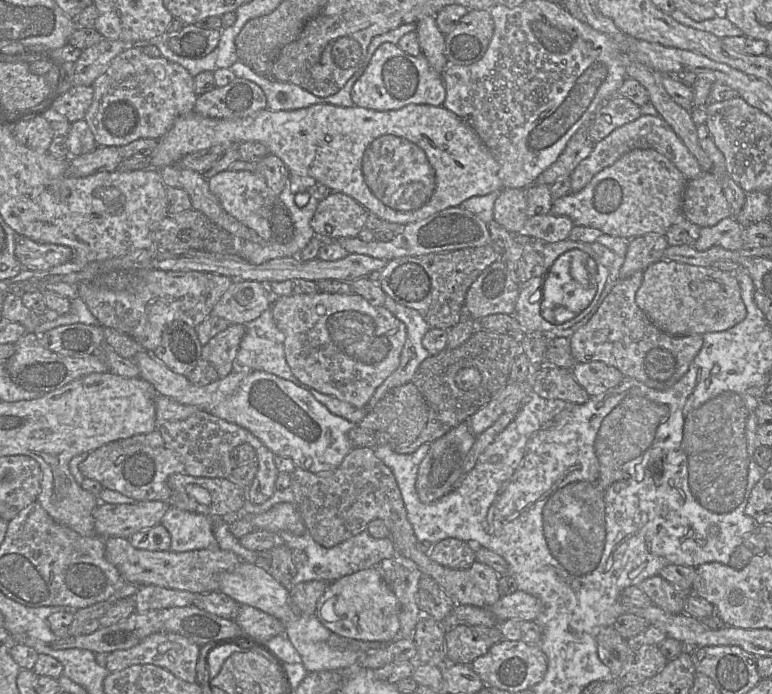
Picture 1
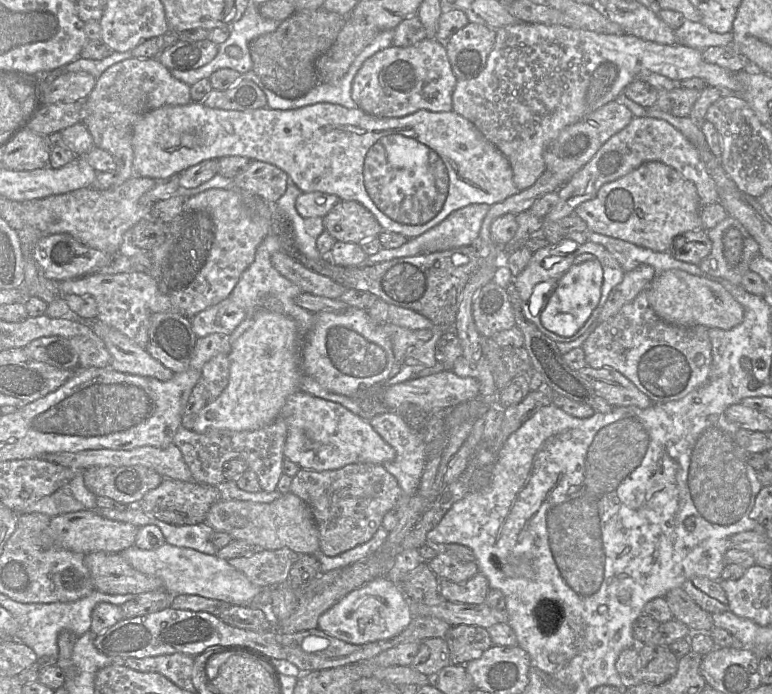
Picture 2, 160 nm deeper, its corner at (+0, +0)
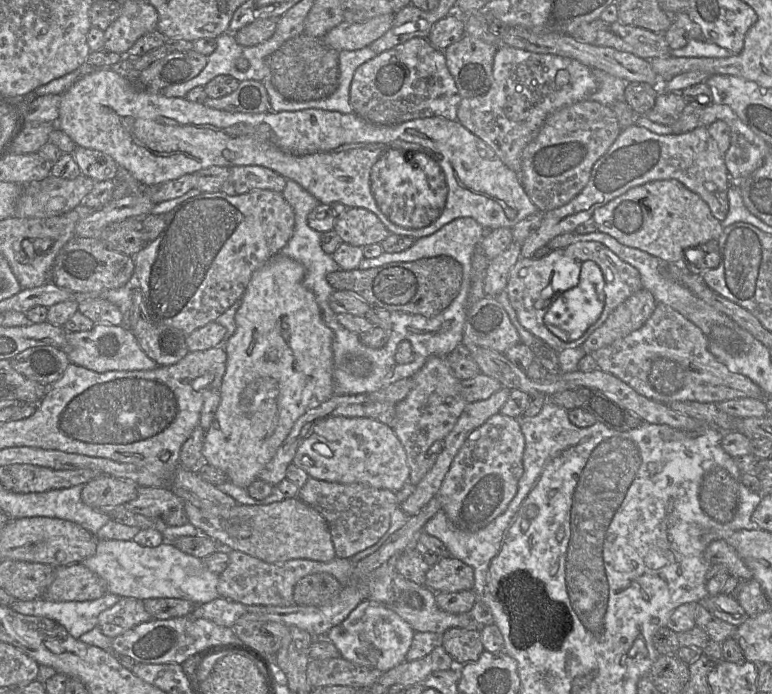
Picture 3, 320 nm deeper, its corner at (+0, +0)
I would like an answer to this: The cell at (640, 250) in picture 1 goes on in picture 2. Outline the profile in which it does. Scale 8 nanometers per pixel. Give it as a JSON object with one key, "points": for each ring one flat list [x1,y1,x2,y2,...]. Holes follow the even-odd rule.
{"points":[[641,264,625,272,623,280,612,289,594,323,602,323,616,315,624,305,631,302,642,291,646,291,655,276,654,268,647,264]]}

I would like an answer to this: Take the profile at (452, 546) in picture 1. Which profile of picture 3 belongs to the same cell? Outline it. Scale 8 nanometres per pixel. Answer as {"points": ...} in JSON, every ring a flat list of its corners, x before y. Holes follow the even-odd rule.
{"points":[[445,556,429,567,424,586,435,593,472,590,474,570,457,558]]}

